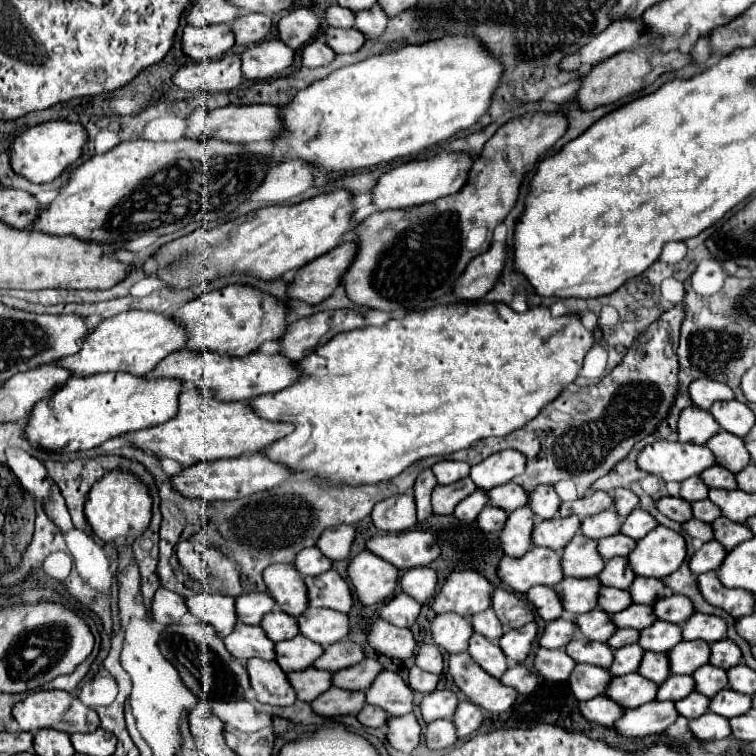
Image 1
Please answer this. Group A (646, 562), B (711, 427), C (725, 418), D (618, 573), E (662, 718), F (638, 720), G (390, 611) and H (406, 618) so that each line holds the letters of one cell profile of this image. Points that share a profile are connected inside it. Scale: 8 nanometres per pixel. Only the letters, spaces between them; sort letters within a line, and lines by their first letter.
A
B
C
D
E F
G H

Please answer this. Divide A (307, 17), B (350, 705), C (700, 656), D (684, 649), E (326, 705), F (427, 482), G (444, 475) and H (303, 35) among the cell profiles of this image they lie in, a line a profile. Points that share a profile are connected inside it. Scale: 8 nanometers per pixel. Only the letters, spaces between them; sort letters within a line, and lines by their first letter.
A H
B E
C D
F
G

